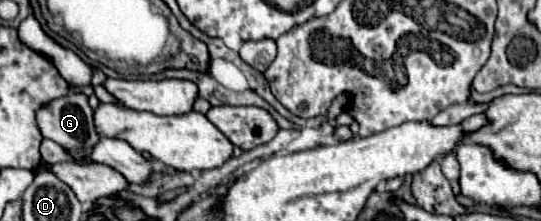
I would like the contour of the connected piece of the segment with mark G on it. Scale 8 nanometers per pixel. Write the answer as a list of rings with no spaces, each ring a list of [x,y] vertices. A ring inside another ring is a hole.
[[[71,93],[71,95],[53,99],[47,105],[43,105],[37,111],[37,125],[39,125],[43,137],[59,143],[75,161],[83,159],[83,157],[79,157],[79,149],[91,149],[91,145],[95,145],[95,141],[99,141],[99,135],[95,133],[95,125],[91,125],[91,107],[87,103],[87,97],[81,93],[79,95]],[[71,149],[75,149],[75,153],[71,153]]]

